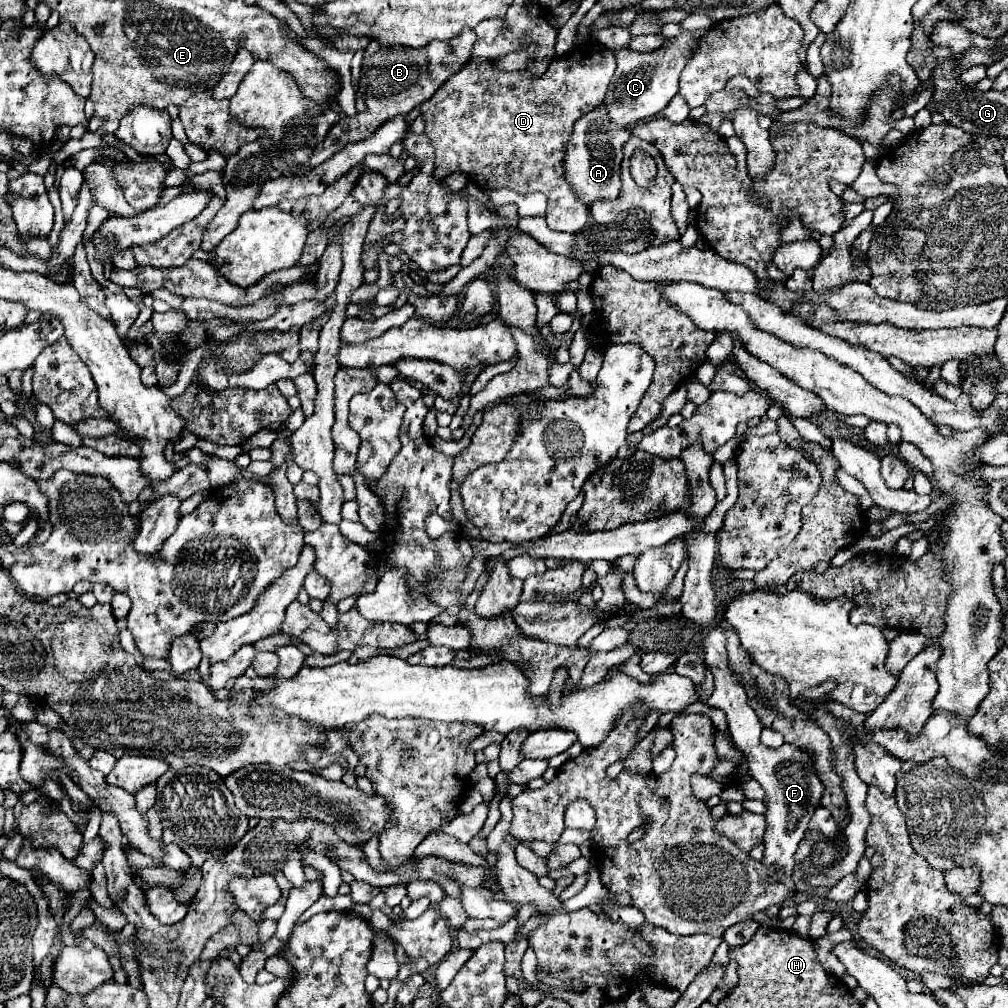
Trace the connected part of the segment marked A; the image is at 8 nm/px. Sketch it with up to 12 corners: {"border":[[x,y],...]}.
{"border":[[601,103],[573,127],[567,181],[585,205],[621,193],[629,129]]}

